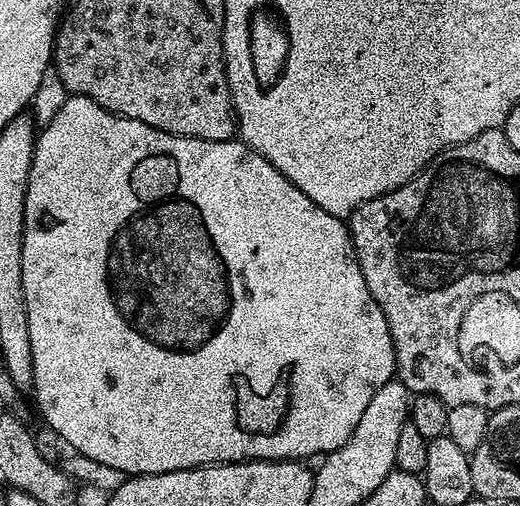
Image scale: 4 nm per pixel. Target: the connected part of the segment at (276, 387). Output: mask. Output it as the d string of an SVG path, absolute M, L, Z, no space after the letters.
M69 95L63 101L63 109L51 117L49 123L40 128L37 144L33 150L31 173L25 198L25 228L23 229L23 293L27 297L27 325L31 329L31 357L33 358L33 390L37 395L37 407L45 418L45 423L65 443L70 443L81 455L86 455L93 463L102 463L113 471L126 471L126 476L158 475L182 471L192 467L209 467L213 463L244 463L250 459L296 459L309 461L312 455L324 457L330 451L339 449L355 433L355 425L359 425L359 417L363 417L363 409L371 405L371 397L383 389L389 380L394 378L397 370L395 349L391 341L391 333L387 325L387 317L383 309L371 297L371 289L367 289L367 281L363 281L363 269L359 269L357 254L353 248L353 239L349 235L348 226L338 216L327 213L327 209L319 209L307 193L295 189L271 161L259 157L255 149L236 138L227 141L207 141L192 139L186 135L163 133L151 125L143 125L143 121L128 119L122 115L111 113L82 95Z

